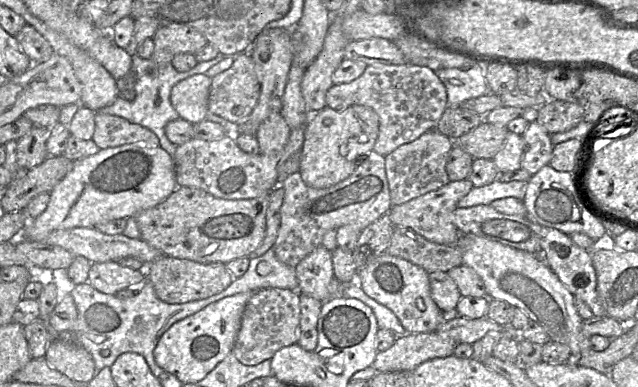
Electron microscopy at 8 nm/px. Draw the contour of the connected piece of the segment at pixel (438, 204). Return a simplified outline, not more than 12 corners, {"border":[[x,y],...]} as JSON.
{"border":[[469,179],[448,184],[389,212],[395,227],[455,245],[458,202]]}

